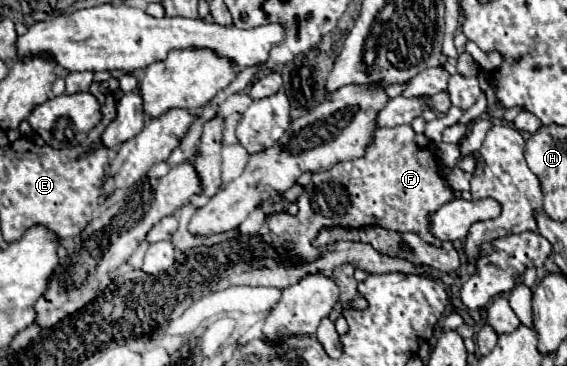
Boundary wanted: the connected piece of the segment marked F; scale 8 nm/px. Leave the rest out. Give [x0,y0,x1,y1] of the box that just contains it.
[259,126,455,264]

